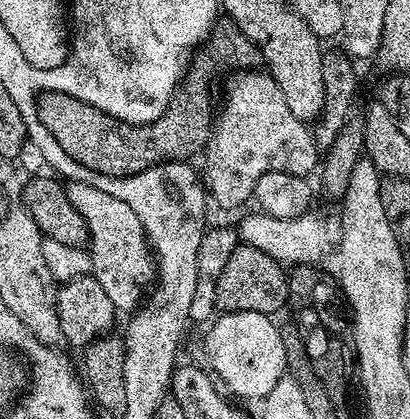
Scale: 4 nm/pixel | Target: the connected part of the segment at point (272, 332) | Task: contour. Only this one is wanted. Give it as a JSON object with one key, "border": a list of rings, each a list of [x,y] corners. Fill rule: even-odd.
{"border":[[[242,311],[217,316],[211,322],[212,330],[208,333],[208,361],[213,369],[211,372],[219,378],[222,385],[224,380],[223,388],[233,398],[262,399],[270,395],[270,391],[274,391],[278,379],[286,376],[288,364],[284,335],[281,326],[276,326],[272,321],[275,320],[269,314]]]}

